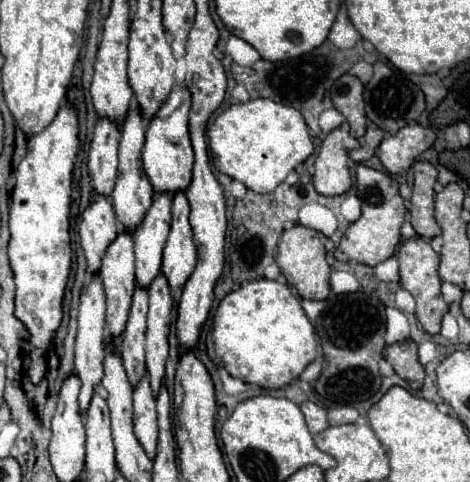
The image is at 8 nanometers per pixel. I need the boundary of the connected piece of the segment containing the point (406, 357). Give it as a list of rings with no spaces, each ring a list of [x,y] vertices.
[[[405,339],[399,343],[387,345],[385,359],[393,365],[395,373],[411,385],[411,389],[423,387],[425,369],[417,359],[417,343],[413,339]]]

